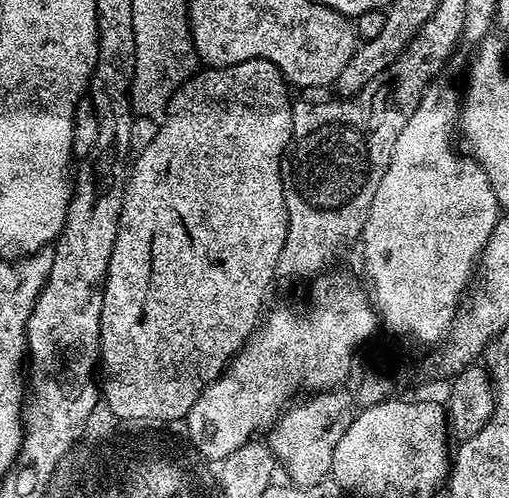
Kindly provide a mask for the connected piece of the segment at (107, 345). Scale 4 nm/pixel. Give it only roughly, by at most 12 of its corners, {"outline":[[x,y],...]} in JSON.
{"outline":[[181,84],[135,155],[102,398],[187,419],[262,321],[294,98]]}

